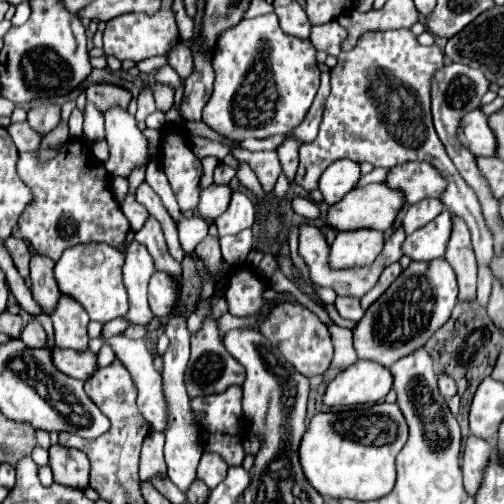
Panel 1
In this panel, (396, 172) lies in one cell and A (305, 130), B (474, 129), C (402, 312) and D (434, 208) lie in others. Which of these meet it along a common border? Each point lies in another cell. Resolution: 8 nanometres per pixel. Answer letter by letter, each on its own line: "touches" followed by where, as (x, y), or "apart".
A: apart
B: apart
C: apart
D: touches (424, 198)

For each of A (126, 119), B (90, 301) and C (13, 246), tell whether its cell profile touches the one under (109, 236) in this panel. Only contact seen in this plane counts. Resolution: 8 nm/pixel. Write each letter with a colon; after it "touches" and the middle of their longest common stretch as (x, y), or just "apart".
A: touches (106, 171)
B: touches (90, 242)
C: touches (25, 240)

